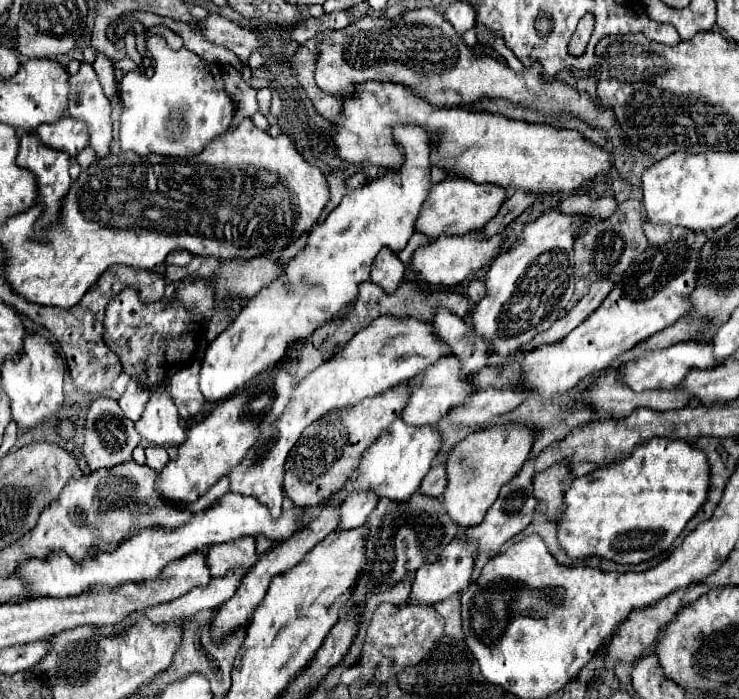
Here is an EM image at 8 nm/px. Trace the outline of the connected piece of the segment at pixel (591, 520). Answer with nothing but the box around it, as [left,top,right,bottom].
[559,439,709,565]

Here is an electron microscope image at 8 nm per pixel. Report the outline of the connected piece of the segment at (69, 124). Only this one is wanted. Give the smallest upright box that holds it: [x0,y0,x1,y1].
[31,117,87,157]

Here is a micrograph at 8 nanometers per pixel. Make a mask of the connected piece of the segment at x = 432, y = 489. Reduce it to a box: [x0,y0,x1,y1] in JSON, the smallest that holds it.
[419,465,447,497]

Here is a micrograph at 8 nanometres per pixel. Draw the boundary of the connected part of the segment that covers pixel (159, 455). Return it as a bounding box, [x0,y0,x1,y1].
[145,445,169,471]

